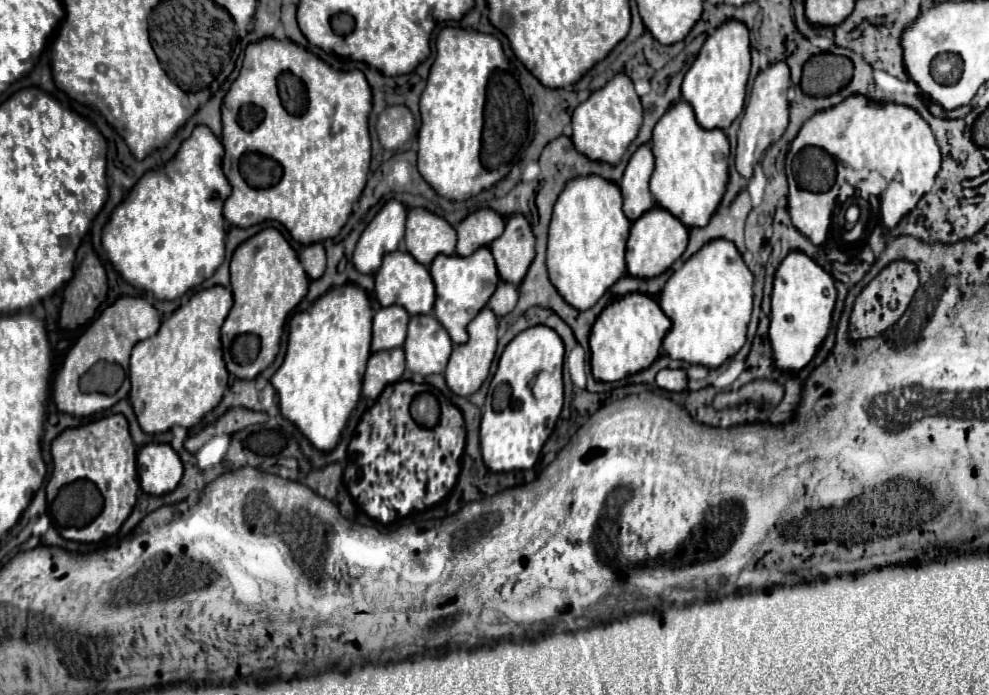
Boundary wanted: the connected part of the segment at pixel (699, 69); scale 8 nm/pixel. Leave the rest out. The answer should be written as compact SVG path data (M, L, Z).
M729 20L705 40L693 66L687 70L683 78L683 86L681 86L683 100L691 104L701 128L727 130L731 122L741 114L743 104L745 104L749 68L751 68L749 30L741 22Z

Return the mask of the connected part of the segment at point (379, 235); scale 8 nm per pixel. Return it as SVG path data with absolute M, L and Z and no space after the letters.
M389 200L369 222L353 252L353 266L361 274L375 274L383 254L399 248L405 234L405 216L407 208L397 200Z

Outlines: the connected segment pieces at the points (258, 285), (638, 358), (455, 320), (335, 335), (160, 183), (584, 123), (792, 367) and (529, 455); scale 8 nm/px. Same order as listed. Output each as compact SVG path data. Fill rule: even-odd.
M275 228L261 230L235 250L231 258L231 290L235 304L221 328L223 360L233 376L251 380L275 360L286 321L307 294L308 287L309 278L301 262ZM249 334L255 336L257 350L255 346L249 348ZM251 350L253 358L249 360Z
M627 294L611 302L595 320L589 346L591 346L591 368L599 382L617 382L631 374L649 368L659 352L663 334L671 330L671 320L663 314L659 304L647 294Z
M479 248L467 258L461 258L457 254L455 256L441 254L433 260L429 272L431 272L435 294L437 294L435 308L433 308L435 318L441 322L441 326L447 330L447 334L455 344L467 342L469 338L467 324L475 318L475 314L479 314L479 310L487 306L491 294L495 292L495 286L499 284L499 272L489 248Z
M345 284L331 288L323 298L319 298L309 310L297 312L289 322L289 346L281 368L273 374L271 384L279 396L281 414L293 422L301 434L319 452L331 452L345 428L353 408L361 396L361 382L367 358L371 356L371 320L373 310L367 292L355 284Z
M197 126L197 128L193 130L193 134L181 144L177 156L175 156L167 166L163 166L161 170L157 170L157 172L147 172L147 174L135 184L135 188L129 192L129 196L125 198L125 202L121 202L121 204L113 210L111 220L109 220L109 224L105 226L105 230L103 230L103 250L107 252L109 262L113 264L113 268L119 272L119 276L121 276L123 280L127 280L127 282L129 282L131 286L135 286L135 288L141 288L141 290L145 290L145 292L153 292L157 300L175 300L175 298L183 296L187 290L199 286L203 280L207 280L207 278L213 276L213 272L219 268L219 264L221 264L223 258L225 258L225 218L223 218L221 208L223 208L225 198L231 194L231 186L229 186L229 182L227 182L227 178L225 178L225 174L223 174L221 160L223 160L223 146L221 146L219 138L215 138L213 132L211 132L207 126Z
M617 74L611 82L605 84L603 90L593 92L585 102L581 102L573 112L573 136L575 148L597 162L605 164L619 164L629 144L637 138L639 126L643 124L643 108L639 96L633 88L633 82L625 74Z
M803 252L787 254L787 258L777 268L771 296L769 342L777 370L797 374L815 358L819 346L829 334L835 300L835 280L817 262L807 258Z
M547 326L523 330L503 350L479 428L480 450L489 470L529 470L537 462L563 408L564 356L563 340Z

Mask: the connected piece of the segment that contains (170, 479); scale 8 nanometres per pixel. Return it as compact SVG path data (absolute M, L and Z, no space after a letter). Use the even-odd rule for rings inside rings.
M147 444L139 448L137 470L143 492L151 496L173 492L183 476L183 464L169 444Z

